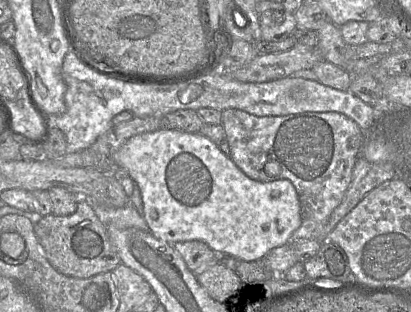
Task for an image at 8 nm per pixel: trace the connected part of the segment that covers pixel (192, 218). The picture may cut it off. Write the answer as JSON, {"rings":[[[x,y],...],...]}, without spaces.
{"rings":[[[159,129],[154,132],[142,133],[128,139],[128,141],[113,155],[113,164],[124,168],[139,187],[143,216],[148,230],[159,240],[170,244],[183,241],[202,241],[218,255],[229,255],[243,261],[262,260],[273,248],[287,244],[292,233],[301,225],[301,207],[294,185],[289,180],[273,182],[259,182],[247,177],[210,139],[199,133],[186,133],[178,130]]]}

